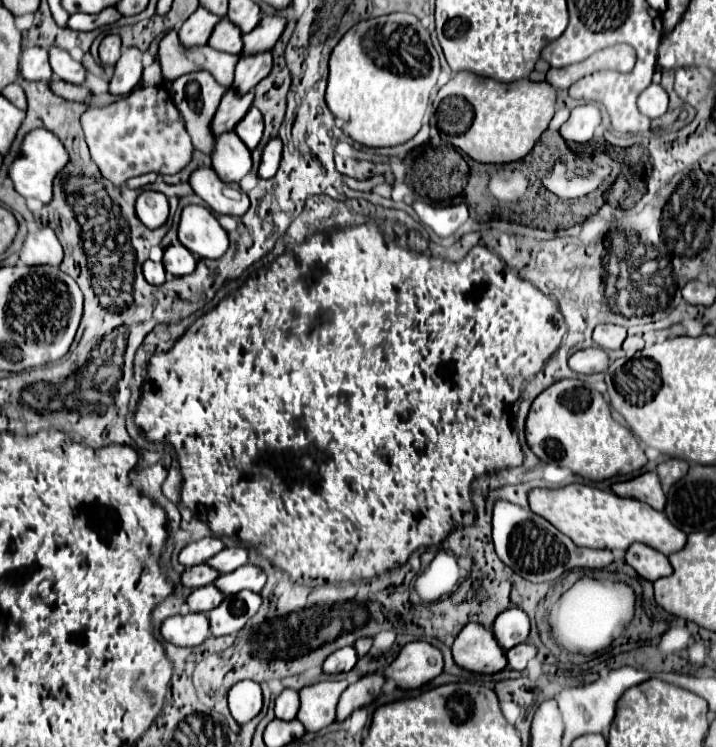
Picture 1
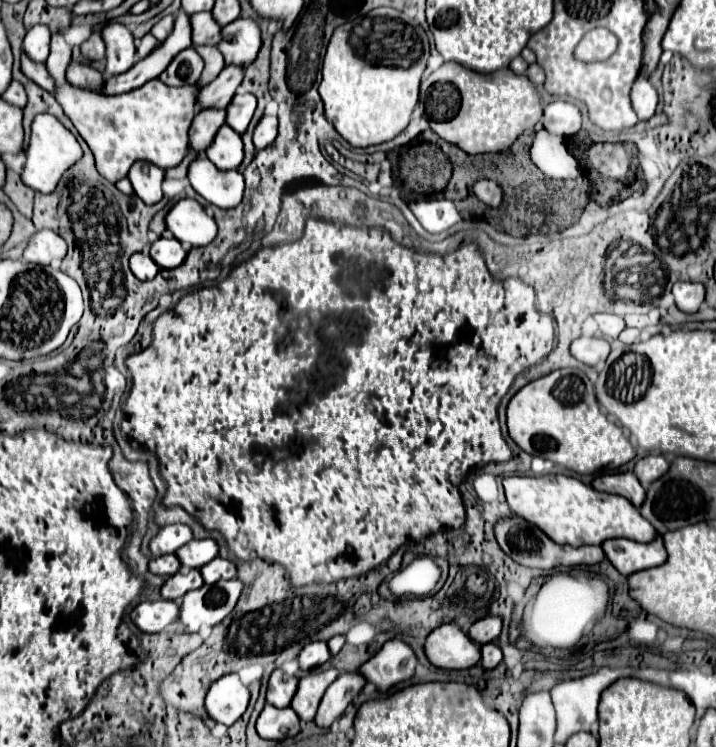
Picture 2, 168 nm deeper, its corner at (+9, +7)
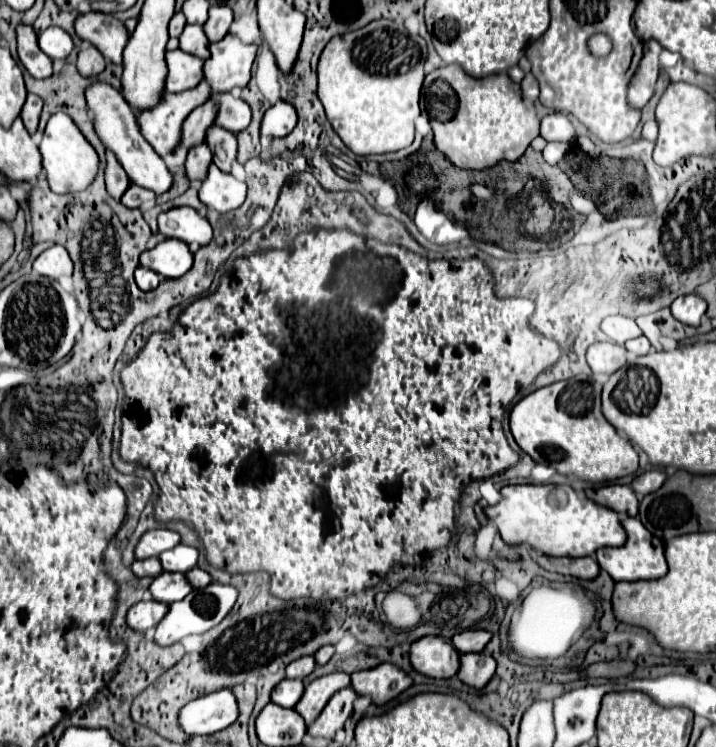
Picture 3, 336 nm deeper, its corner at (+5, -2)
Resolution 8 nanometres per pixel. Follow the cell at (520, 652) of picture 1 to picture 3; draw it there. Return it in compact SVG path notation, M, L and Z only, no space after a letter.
M466 653L462 655L462 671L458 671L458 679L482 689L496 675L496 661L486 653Z

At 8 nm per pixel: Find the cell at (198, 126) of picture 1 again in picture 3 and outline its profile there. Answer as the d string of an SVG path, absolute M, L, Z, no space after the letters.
M180 49L166 53L166 65L168 65L168 75L166 75L168 93L194 89L204 77L204 61Z

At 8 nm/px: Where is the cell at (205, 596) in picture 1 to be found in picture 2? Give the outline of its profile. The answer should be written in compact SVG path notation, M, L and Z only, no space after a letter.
M188 570L188 572L180 572L174 574L170 578L166 578L166 582L160 588L160 596L166 600L180 600L188 590L194 590L202 584L202 576L198 570Z

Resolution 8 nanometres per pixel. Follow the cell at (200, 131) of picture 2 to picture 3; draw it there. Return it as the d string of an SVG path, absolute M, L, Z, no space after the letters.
M200 143L198 147L192 147L186 157L186 173L190 181L202 181L206 177L210 163L212 163L212 151L208 143Z

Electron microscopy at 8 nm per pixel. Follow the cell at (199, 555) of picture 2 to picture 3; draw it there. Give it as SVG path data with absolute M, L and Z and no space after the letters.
M178 545L174 551L164 551L160 555L164 571L170 573L186 573L198 565L198 549L190 545Z

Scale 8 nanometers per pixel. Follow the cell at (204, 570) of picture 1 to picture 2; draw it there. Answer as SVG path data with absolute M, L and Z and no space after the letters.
M166 554L166 556L160 556L160 558L152 558L148 562L148 570L152 574L160 574L160 576L172 576L180 570L180 562L174 554Z

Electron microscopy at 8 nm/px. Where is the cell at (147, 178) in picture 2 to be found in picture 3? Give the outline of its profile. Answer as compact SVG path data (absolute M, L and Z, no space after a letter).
M94 81L92 85L86 87L84 91L88 109L94 111L96 119L98 119L98 137L102 139L102 143L114 151L114 155L118 157L118 161L122 163L124 171L128 173L130 181L138 187L144 187L156 195L166 193L172 187L172 175L164 163L162 157L158 157L154 153L154 149L142 139L142 135L138 135L138 125L134 123L134 113L132 107L128 105L128 101L120 95L120 91L116 91L112 85L102 83L102 81Z

